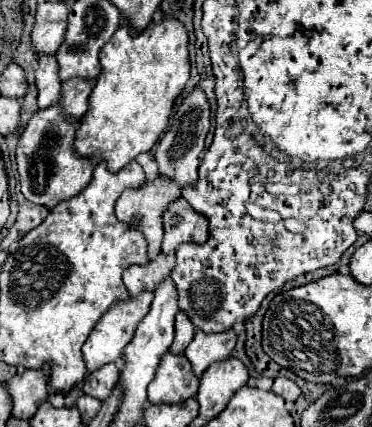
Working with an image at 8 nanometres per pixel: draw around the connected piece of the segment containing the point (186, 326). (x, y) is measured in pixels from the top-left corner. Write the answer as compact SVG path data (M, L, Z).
M180 311L176 315L176 335L174 335L174 343L172 343L170 351L172 353L184 353L186 347L188 347L188 343L194 337L194 331L196 331L196 327L192 325L192 321Z

